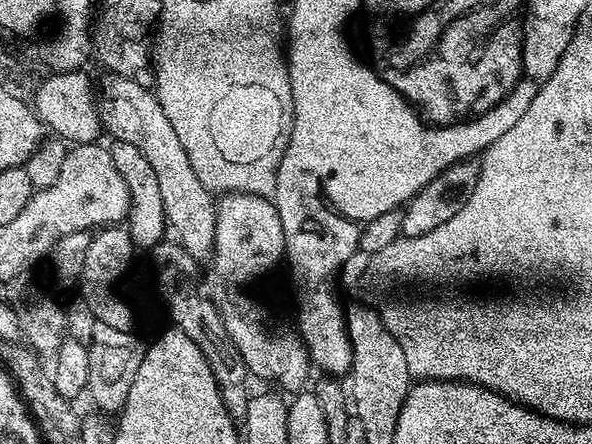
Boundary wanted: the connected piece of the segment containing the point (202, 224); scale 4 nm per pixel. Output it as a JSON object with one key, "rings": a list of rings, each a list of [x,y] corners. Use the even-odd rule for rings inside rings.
{"rings":[[[109,72],[103,76],[105,78],[98,82],[101,127],[107,133],[109,130],[115,141],[134,144],[134,148],[150,160],[150,168],[154,168],[154,176],[158,176],[158,192],[162,192],[167,225],[180,230],[178,238],[182,245],[193,252],[200,252],[203,246],[211,247],[216,240],[213,195],[204,187],[202,180],[198,180],[198,172],[194,172],[194,164],[190,164],[190,156],[186,156],[182,140],[178,140],[170,119],[166,112],[162,112],[162,104],[151,89],[136,84],[134,80]]]}

